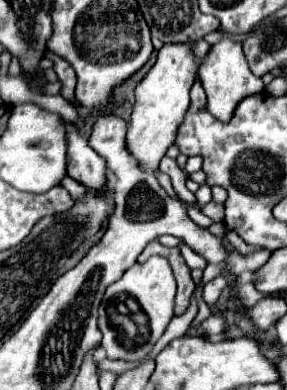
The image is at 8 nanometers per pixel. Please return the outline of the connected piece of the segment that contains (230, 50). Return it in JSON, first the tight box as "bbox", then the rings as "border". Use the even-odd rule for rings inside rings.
{"bbox":[198,38,266,122],"border":[[[224,38],[224,40],[220,40],[218,44],[212,46],[212,52],[200,64],[198,76],[200,76],[202,88],[208,96],[208,110],[212,110],[212,114],[222,122],[228,122],[234,116],[236,106],[244,98],[248,98],[252,94],[260,94],[260,92],[266,90],[264,82],[250,72],[248,64],[246,64],[246,58],[242,54],[242,46],[228,40],[228,38]]]}

